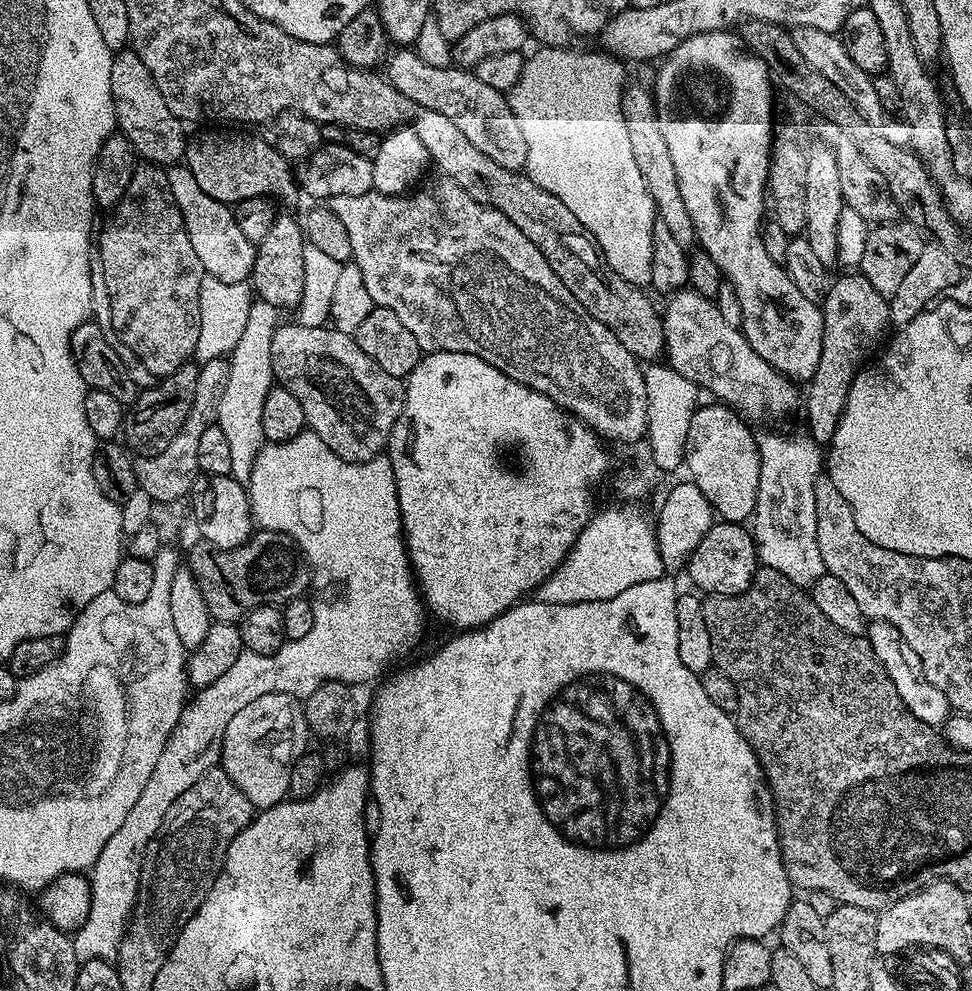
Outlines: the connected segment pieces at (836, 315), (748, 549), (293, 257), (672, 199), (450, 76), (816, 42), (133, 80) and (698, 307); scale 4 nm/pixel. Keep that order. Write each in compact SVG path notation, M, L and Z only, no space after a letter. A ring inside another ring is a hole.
M859 274L844 276L837 281L834 280L827 290L826 297L822 302L823 314L823 344L822 356L818 362L818 370L814 372L808 381L806 388L806 418L808 420L807 433L809 437L821 446L831 443L834 431L843 414L848 402L850 386L857 374L867 365L866 361L876 350L883 345L885 334L890 329L889 299L874 286L870 285L868 279Z
M716 522L702 538L689 558L686 567L686 576L692 579L692 584L704 594L742 594L752 584L756 577L758 557L756 554L756 542L752 539L751 531L743 523Z
M277 215L274 226L256 244L256 257L250 277L250 287L263 303L274 306L278 310L284 308L299 309L304 291L306 290L306 262L304 261L304 249L306 241L304 230L299 219L294 215Z
M632 84L623 89L620 100L623 118L626 120L626 130L629 131L630 146L633 147L634 162L637 163L650 196L655 201L657 217L662 224L669 227L680 246L685 250L691 249L696 242L696 231L693 228L693 220L689 216L689 211L686 210L686 204L682 200L681 190L678 189L674 162L670 159L669 146L665 142L666 133L655 110L653 95L642 85Z
M404 46L387 57L386 79L399 92L406 94L406 98L418 102L418 106L426 106L430 110L438 110L438 114L446 114L446 118L450 118L450 122L454 122L454 126L458 126L458 130L466 134L467 141L478 146L478 150L482 150L486 158L494 158L494 162L498 162L498 166L506 170L520 172L527 162L526 138L505 93L494 90L494 86L486 86L486 82L482 82L475 71L459 66L443 68L442 63L433 62L421 53L420 57L412 51L416 50Z
M814 26L794 28L791 29L791 33L794 38L794 46L798 46L802 58L806 58L806 62L810 62L810 66L814 70L818 70L818 74L823 74L828 81L834 82L834 86L838 86L838 90L842 90L842 94L846 94L846 98L850 98L850 102L854 102L854 106L858 106L860 113L882 130L882 135L887 140L902 145L907 145L911 141L912 129L903 119L884 120L886 109L878 98L878 90L874 90L873 77L869 76L866 70L861 70L854 63L854 58L850 58L850 54L846 54L846 46L837 33L818 30Z
M120 50L113 55L110 94L114 102L119 135L130 142L132 151L141 161L152 166L172 166L185 155L185 125L174 114L170 114L170 106L166 106L166 98L162 98L162 90L154 86L154 78L150 78L150 70L146 70L142 58L138 58L136 52Z
M681 290L667 297L668 305L662 308L664 321L664 356L667 367L671 368L682 378L686 378L697 389L713 392L717 401L731 406L740 414L750 416L788 416L796 408L797 385L783 376L766 358L758 358L754 346L744 337L740 328L727 323L719 314L715 300L707 300L702 294L691 290Z

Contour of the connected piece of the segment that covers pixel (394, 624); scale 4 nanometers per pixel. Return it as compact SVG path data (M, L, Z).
M305 430L292 440L265 443L254 462L246 487L248 497L252 500L255 523L265 532L281 532L291 536L312 569L316 592L316 596L311 597L314 630L310 630L306 638L287 641L269 656L259 656L247 650L241 652L238 662L234 662L234 666L230 666L230 670L226 670L218 682L210 682L210 686L199 689L185 703L178 726L174 726L161 757L154 765L154 774L150 774L150 782L146 782L146 790L138 794L138 802L134 802L122 826L118 826L110 842L102 846L102 854L98 854L91 866L90 910L72 936L72 945L81 961L111 961L115 957L128 930L128 919L132 916L144 851L160 833L160 827L172 812L174 802L178 802L178 798L182 798L182 794L186 794L186 790L190 790L190 786L194 786L194 782L198 782L206 770L219 765L226 728L238 710L250 706L250 702L254 702L254 698L262 698L262 694L290 694L307 698L331 680L353 686L368 684L395 656L408 651L424 636L426 605L419 587L414 583L412 563L408 561L396 479L392 461L387 455L376 456L365 464L351 464L330 450L330 446L326 446L316 432Z

